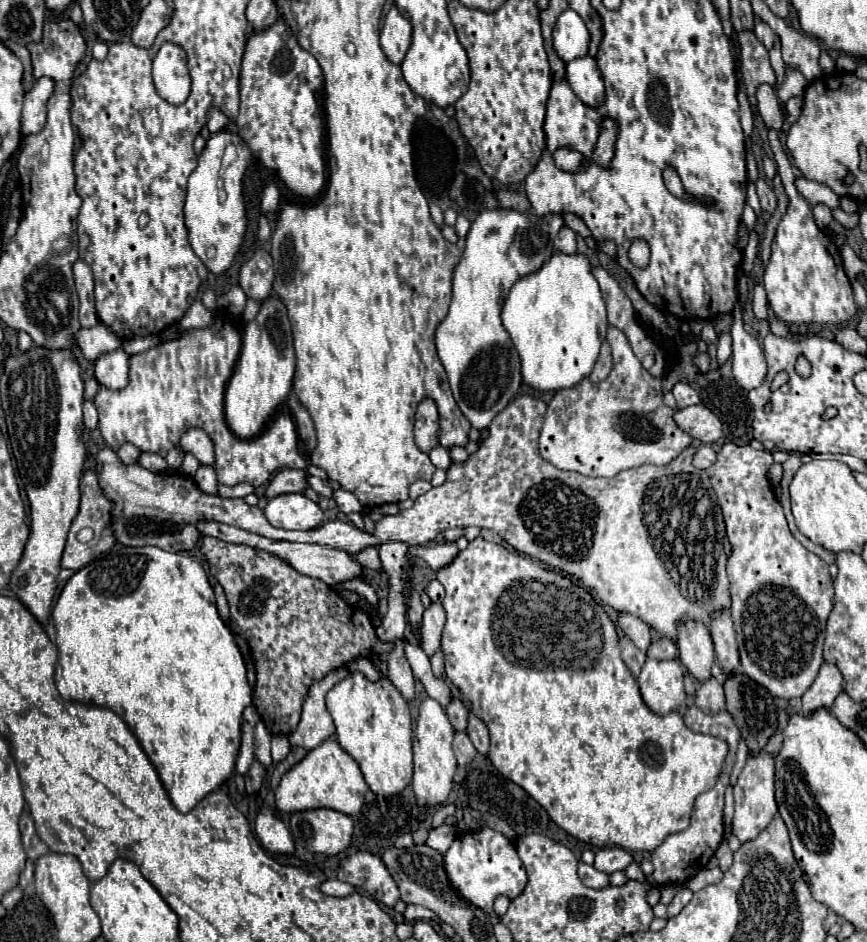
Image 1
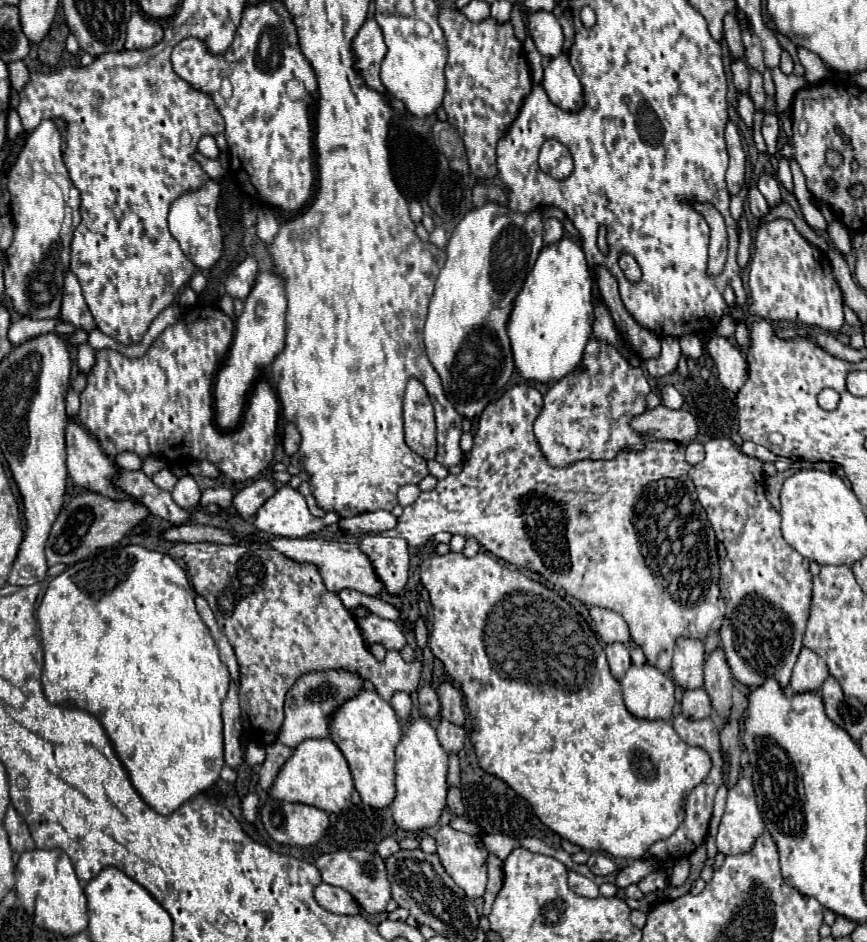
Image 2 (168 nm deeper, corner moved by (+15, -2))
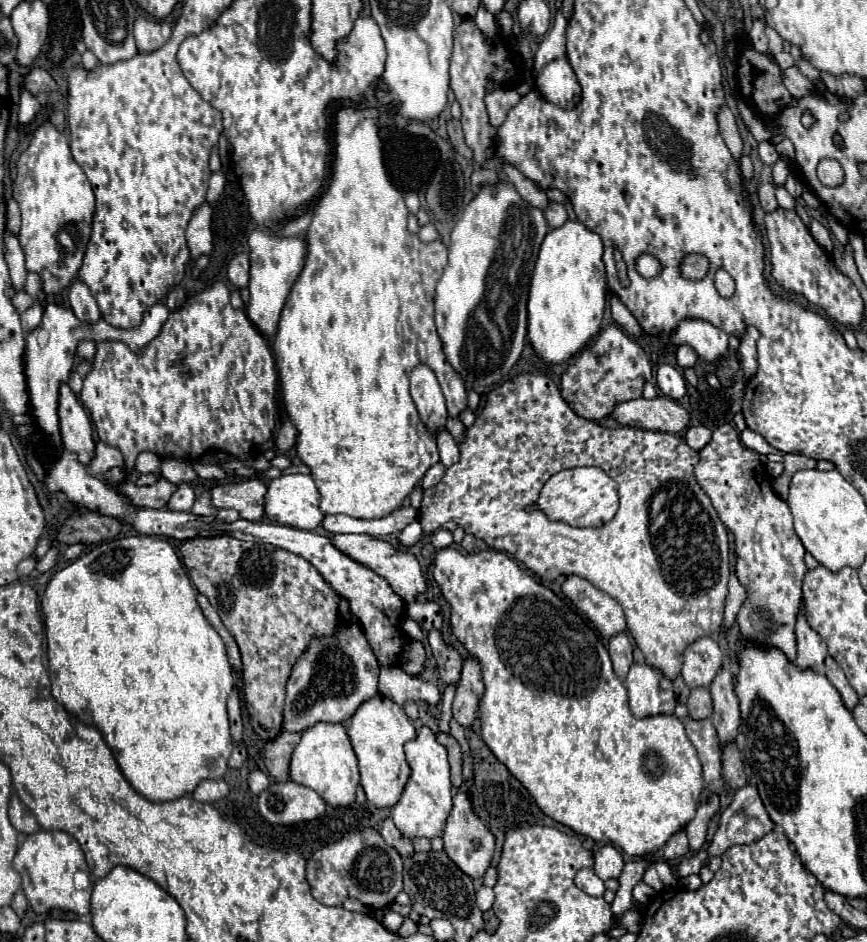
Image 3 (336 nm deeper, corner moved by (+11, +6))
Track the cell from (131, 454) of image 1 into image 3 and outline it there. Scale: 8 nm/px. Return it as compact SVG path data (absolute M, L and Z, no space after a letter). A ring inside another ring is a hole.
M140 452L136 460L138 474L160 474L160 458L152 452Z

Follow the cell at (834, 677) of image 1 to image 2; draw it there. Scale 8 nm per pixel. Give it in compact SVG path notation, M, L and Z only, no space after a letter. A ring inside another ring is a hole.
M802 648L792 672L792 680L790 680L792 692L796 694L820 692L826 678L828 678L826 662L820 656L816 656L812 650Z

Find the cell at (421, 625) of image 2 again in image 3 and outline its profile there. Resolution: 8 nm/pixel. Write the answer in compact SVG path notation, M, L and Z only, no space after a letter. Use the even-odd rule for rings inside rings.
M430 630L428 632L428 644L434 652L434 658L438 662L438 672L440 678L444 680L444 684L454 684L460 678L460 670L462 670L462 656L456 648L448 646L442 640L442 632L440 630Z

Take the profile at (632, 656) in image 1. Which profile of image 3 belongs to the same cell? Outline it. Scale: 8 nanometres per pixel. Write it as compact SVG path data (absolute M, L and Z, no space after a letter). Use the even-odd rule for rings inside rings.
M626 632L610 638L608 642L608 652L610 652L610 658L612 658L612 664L614 664L614 672L620 680L626 678L628 674L628 668L632 664L632 644L630 644L630 638Z

